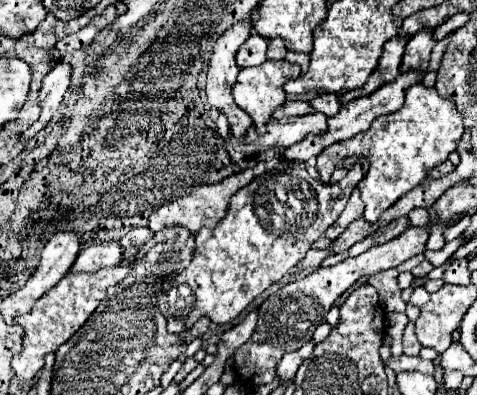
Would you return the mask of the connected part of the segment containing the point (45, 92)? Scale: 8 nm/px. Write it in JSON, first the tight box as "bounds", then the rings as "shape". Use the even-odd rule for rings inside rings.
{"bounds":[20,62,72,140],"shape":[[[58,62],[46,76],[40,88],[40,106],[42,106],[42,114],[40,118],[20,136],[22,140],[30,140],[34,134],[38,134],[54,116],[54,112],[58,110],[64,92],[70,88],[70,76],[72,76],[72,66],[66,62]]]}

